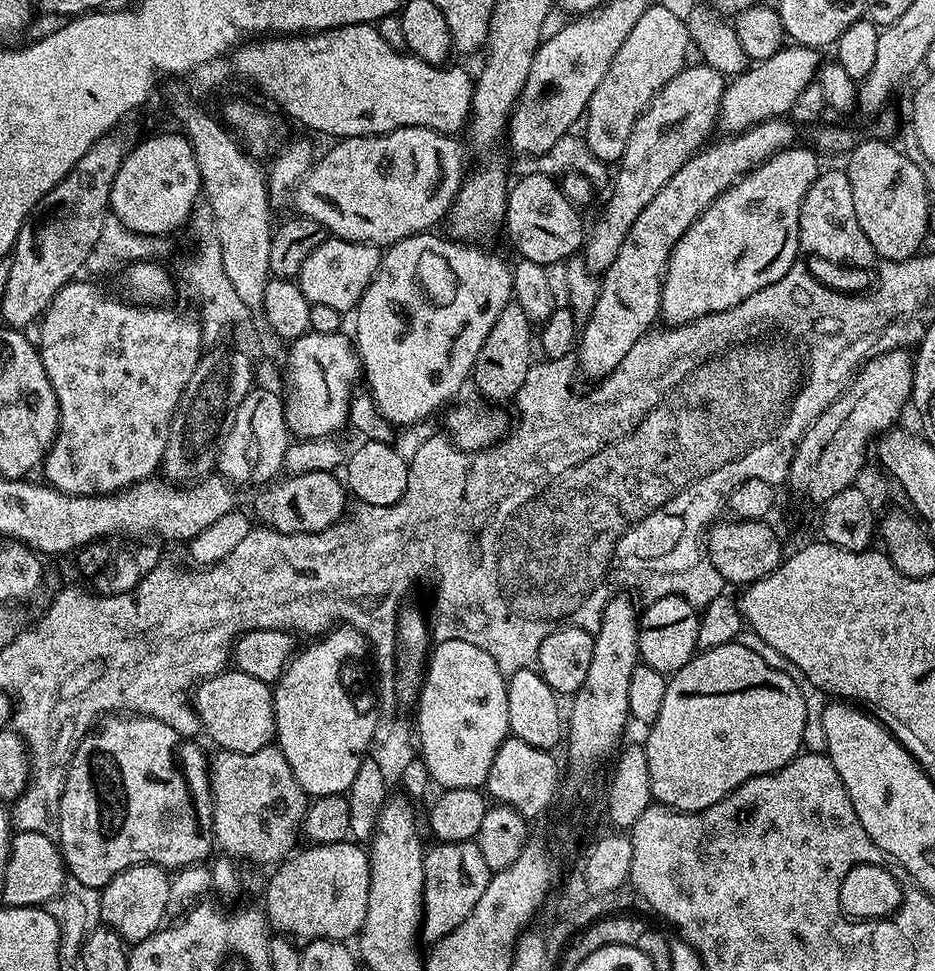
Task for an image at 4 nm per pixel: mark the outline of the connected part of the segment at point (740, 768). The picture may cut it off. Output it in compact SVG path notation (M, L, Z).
M739 642L714 646L697 651L686 666L682 666L678 671L668 676L666 686L666 698L662 698L662 710L658 710L658 718L647 729L648 737L642 740L644 753L646 754L646 767L650 770L650 790L653 801L657 804L665 804L667 808L673 808L679 812L701 812L714 802L726 798L742 782L746 782L755 776L765 776L771 772L776 772L782 766L786 766L795 756L801 755L804 743L804 727L806 726L806 702L802 698L800 685L790 678L782 670L774 670L774 666L769 666L763 658L758 658L754 650L746 650Z

